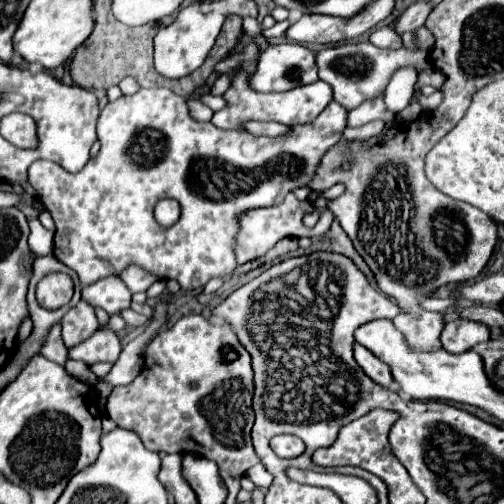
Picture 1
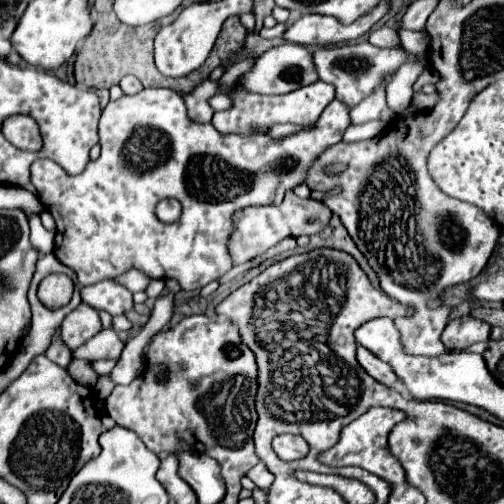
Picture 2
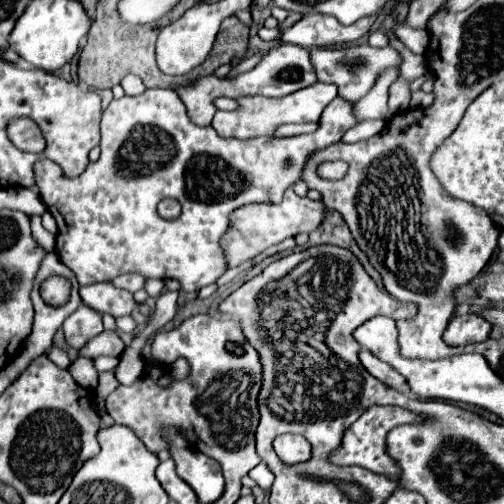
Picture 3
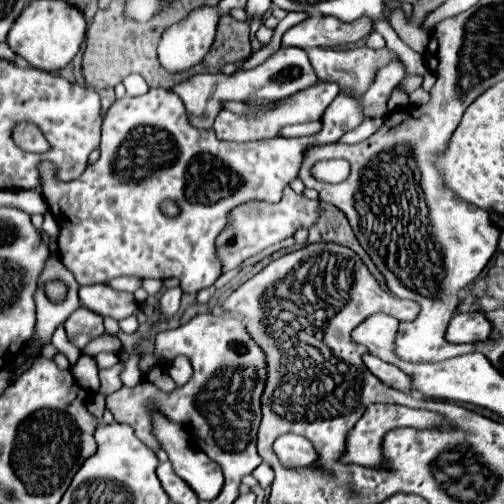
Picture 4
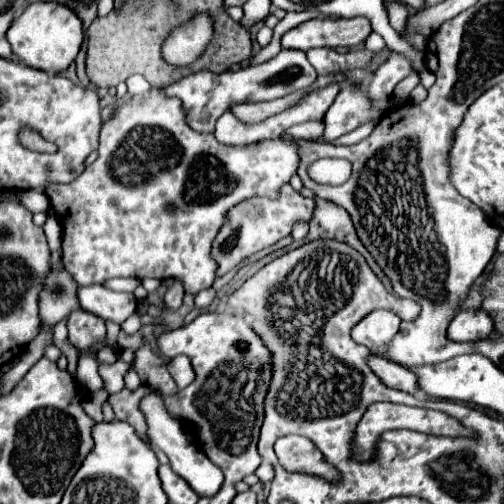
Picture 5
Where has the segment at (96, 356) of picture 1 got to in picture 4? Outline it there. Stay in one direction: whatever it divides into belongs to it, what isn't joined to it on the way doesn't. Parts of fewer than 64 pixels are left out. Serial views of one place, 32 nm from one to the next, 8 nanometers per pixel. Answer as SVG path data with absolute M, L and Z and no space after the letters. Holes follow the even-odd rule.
M100 336L100 340L92 340L92 344L88 344L88 348L82 350L82 354L88 354L88 356L96 356L100 352L114 352L118 354L122 350L122 344L116 336Z

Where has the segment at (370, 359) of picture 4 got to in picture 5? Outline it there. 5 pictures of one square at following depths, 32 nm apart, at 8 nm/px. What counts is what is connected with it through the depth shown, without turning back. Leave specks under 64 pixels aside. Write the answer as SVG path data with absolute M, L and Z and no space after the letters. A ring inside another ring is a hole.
M370 356L368 366L388 388L402 390L402 392L408 392L408 394L414 394L414 396L420 394L416 374L410 372L408 368L404 368L400 364L394 364L394 362L386 362L378 356Z

